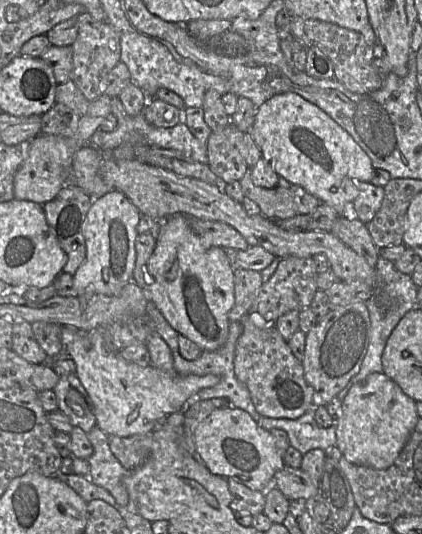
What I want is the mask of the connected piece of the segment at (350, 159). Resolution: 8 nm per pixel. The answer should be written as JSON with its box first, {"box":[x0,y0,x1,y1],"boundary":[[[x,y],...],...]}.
{"box":[249,92,374,217],"boundary":[[[285,92],[276,94],[257,108],[249,133],[259,147],[262,158],[275,172],[294,185],[302,186],[308,193],[332,207],[339,217],[344,217],[346,204],[352,204],[358,196],[357,182],[371,182],[374,167],[367,153],[352,136],[327,113],[299,94]]]}

